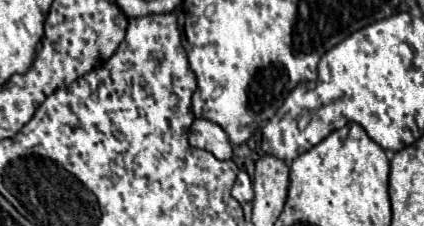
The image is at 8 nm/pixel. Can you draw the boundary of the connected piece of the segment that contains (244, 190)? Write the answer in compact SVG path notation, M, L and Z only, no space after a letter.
M247 172L237 174L237 182L235 182L231 194L239 204L245 204L245 202L253 200L253 186L251 186L251 178L247 176Z

